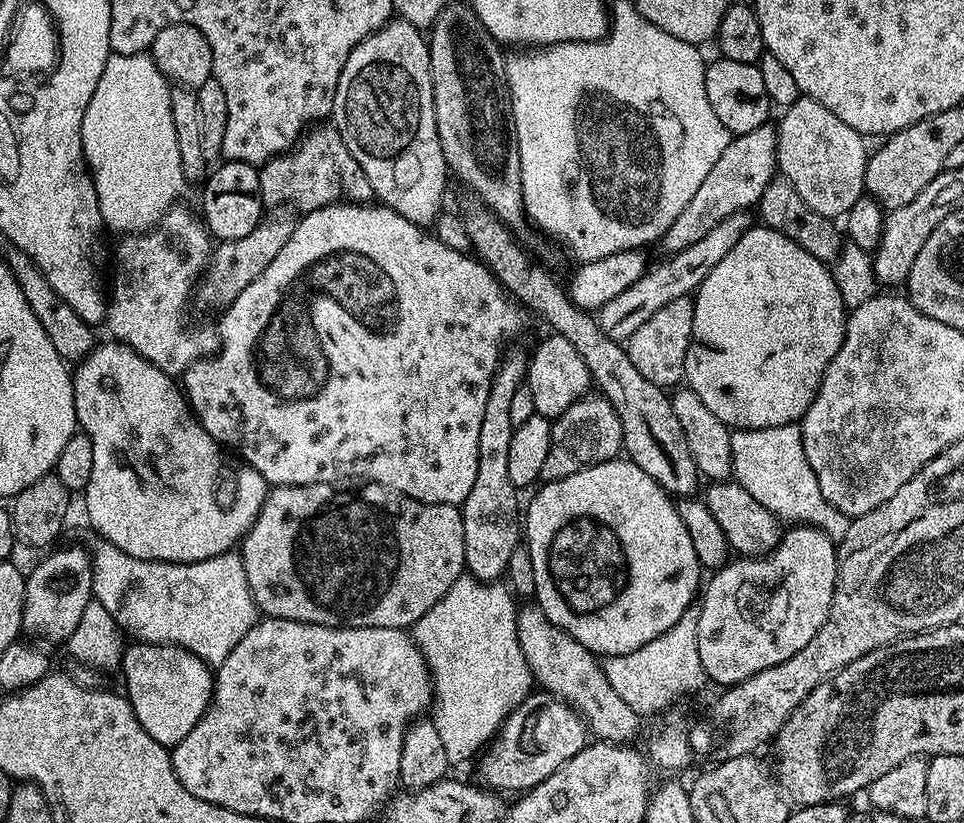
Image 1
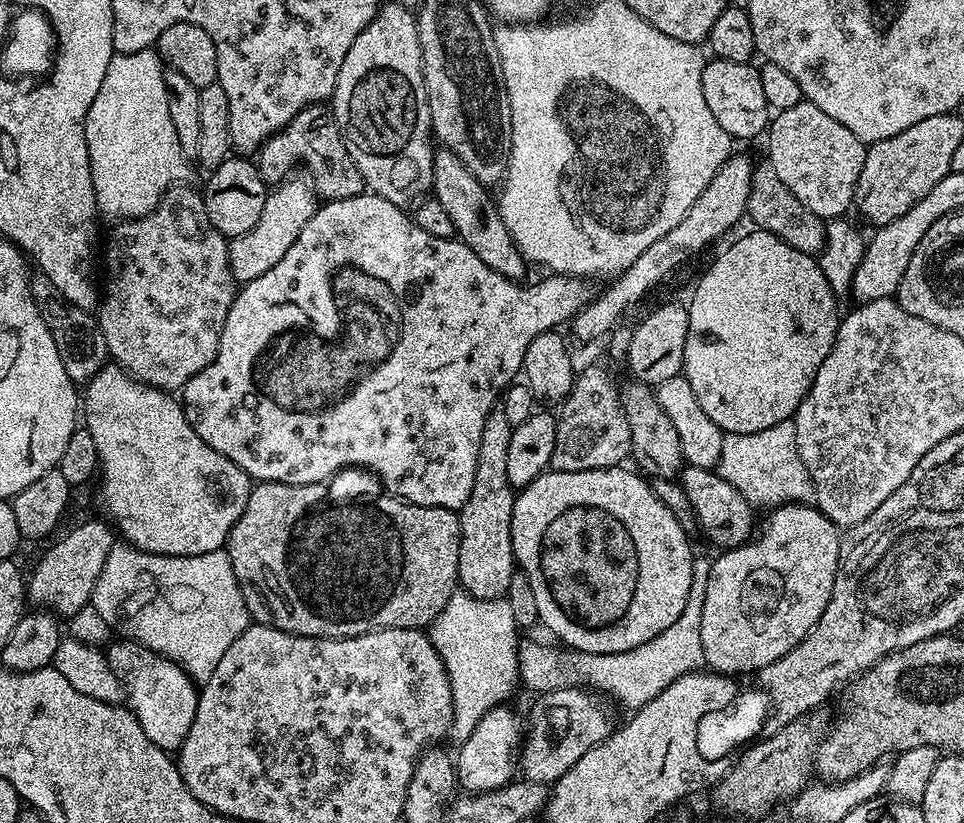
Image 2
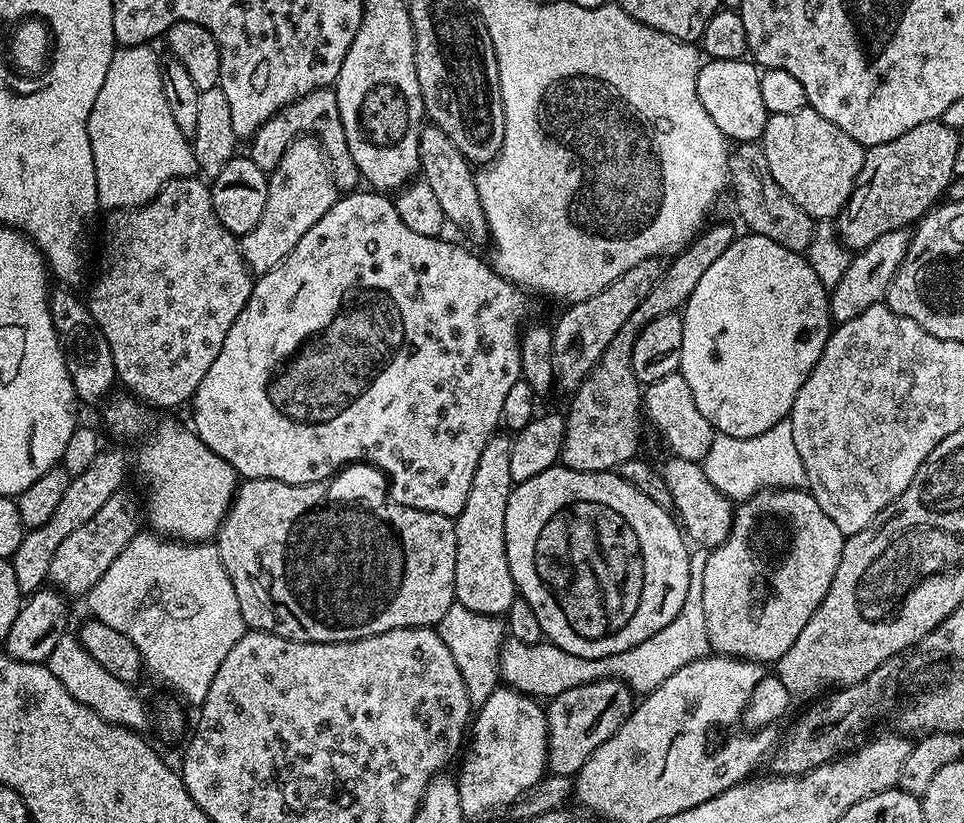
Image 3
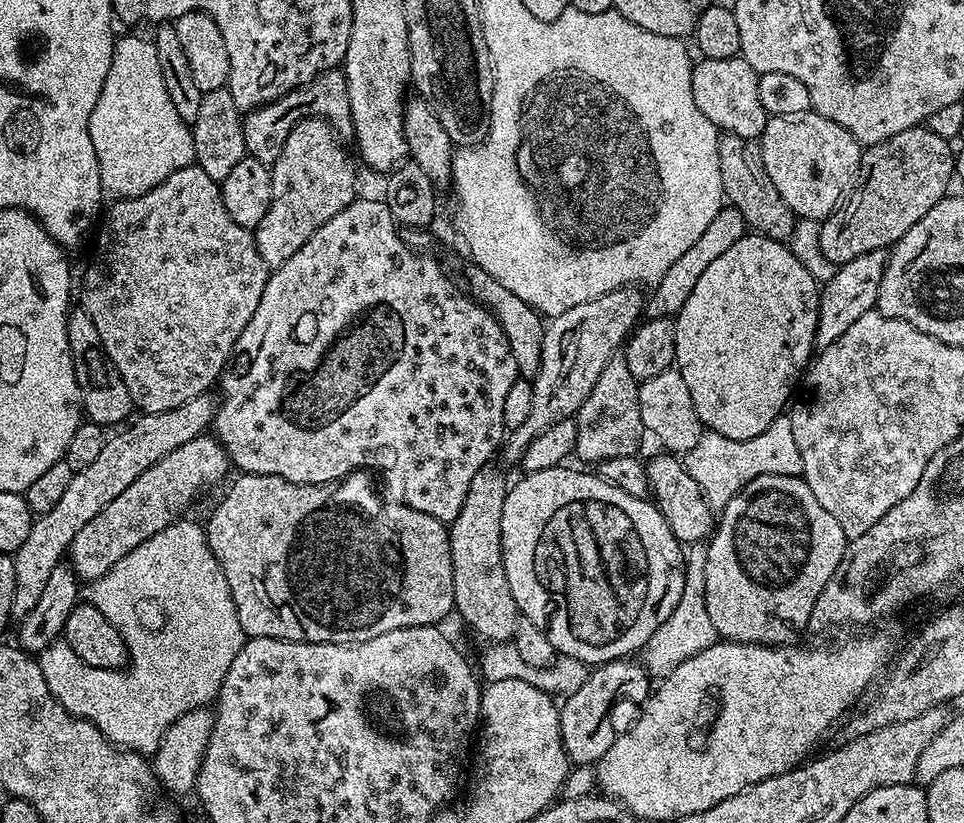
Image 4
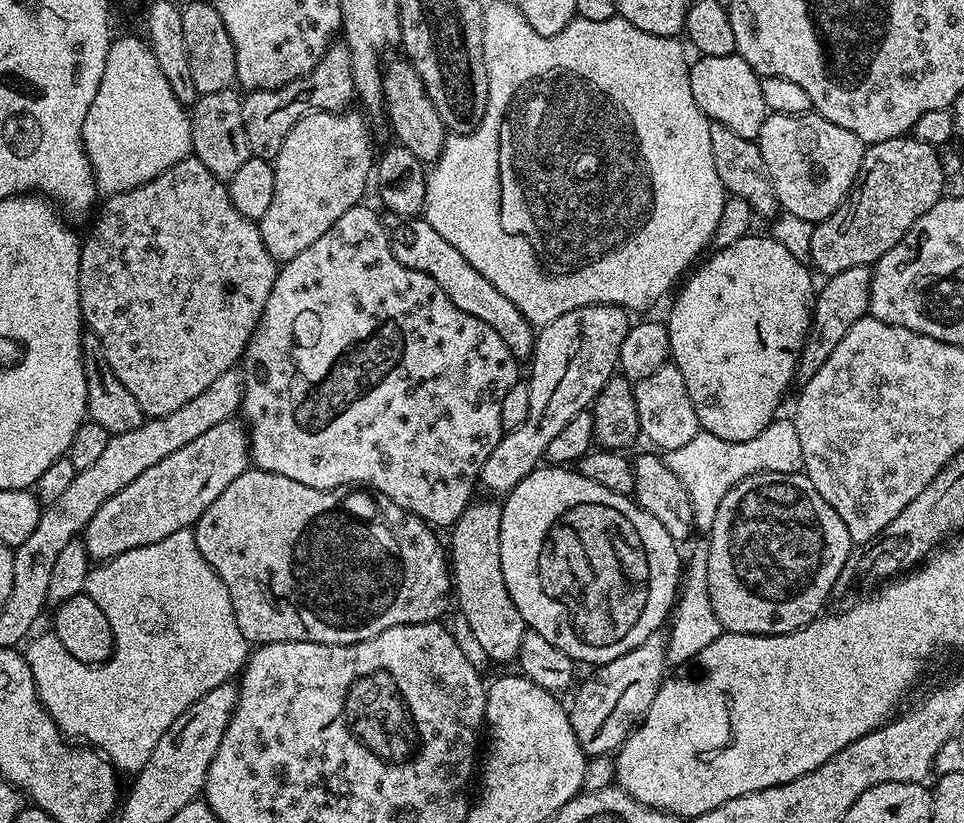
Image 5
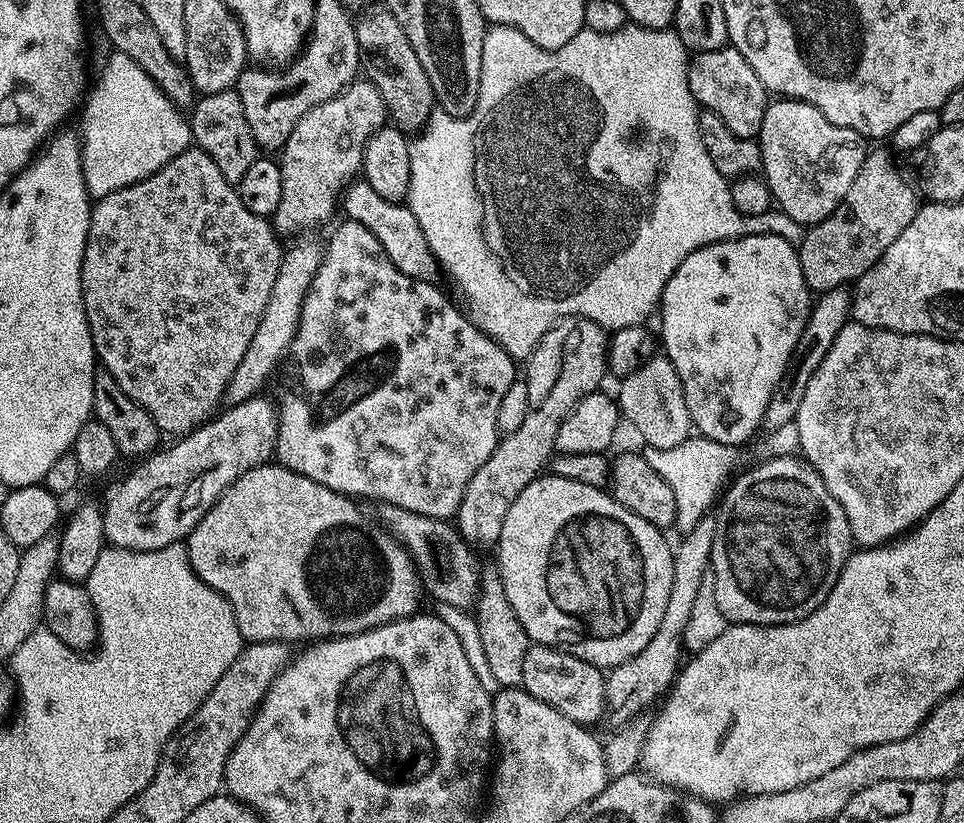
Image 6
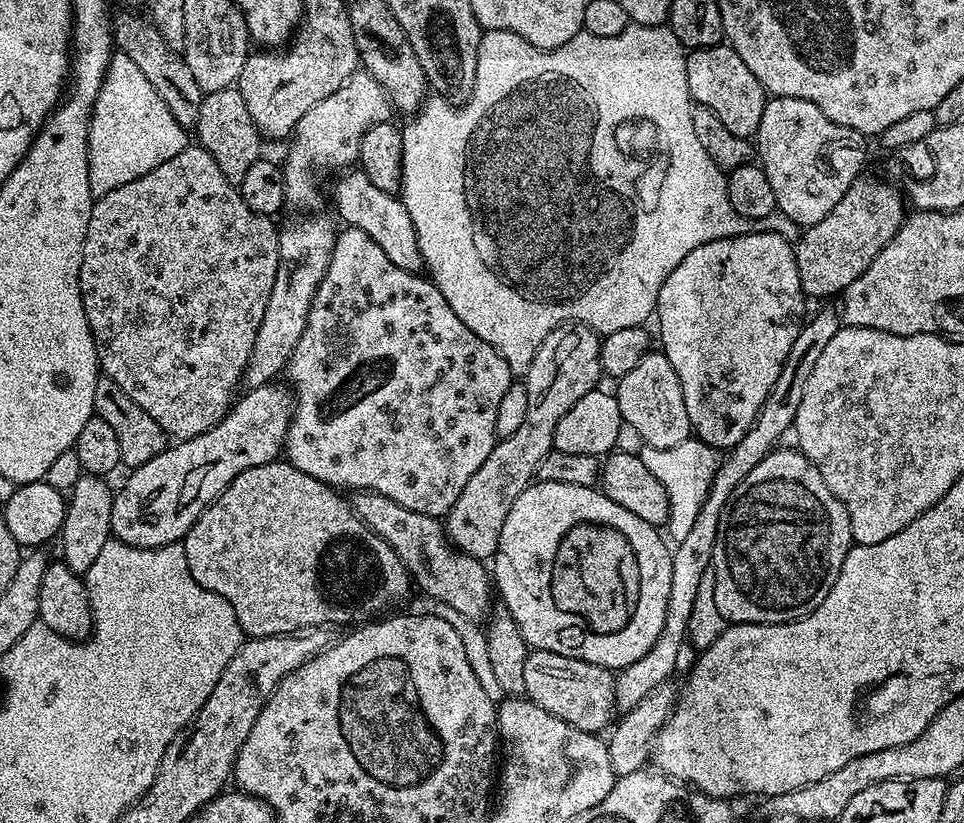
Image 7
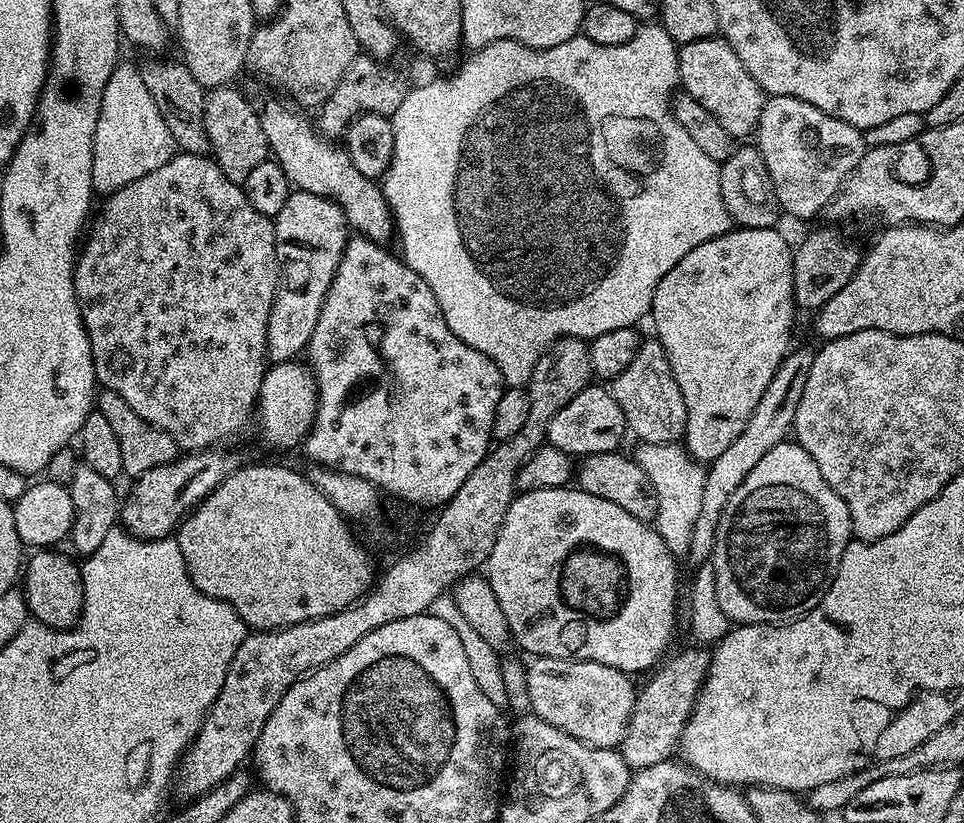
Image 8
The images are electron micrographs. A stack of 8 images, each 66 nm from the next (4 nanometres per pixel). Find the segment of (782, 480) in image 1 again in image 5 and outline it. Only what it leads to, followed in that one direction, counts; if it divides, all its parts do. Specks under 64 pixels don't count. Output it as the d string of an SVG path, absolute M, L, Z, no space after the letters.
M777 418L754 438L746 442L726 442L714 434L701 430L686 446L667 453L670 470L682 482L692 507L692 523L697 529L711 529L714 514L722 498L740 480L753 476L756 472L799 472L803 469L802 446L798 443L798 430L791 419Z

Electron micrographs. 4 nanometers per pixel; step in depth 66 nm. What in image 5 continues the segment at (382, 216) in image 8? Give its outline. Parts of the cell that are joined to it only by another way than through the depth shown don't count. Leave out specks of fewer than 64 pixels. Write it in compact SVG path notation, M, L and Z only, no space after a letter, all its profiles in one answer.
M401 219L396 225L391 225L390 239L392 253L398 262L410 270L418 270L434 278L434 282L442 286L442 292L446 298L450 298L450 302L454 302L454 306L458 306L458 310L490 325L498 338L506 342L517 362L531 361L532 352L536 348L537 329L524 317L522 310L518 310L518 306L514 306L514 302L510 302L510 298L506 298L506 294L502 294L494 282L478 274L478 270L474 270L474 266L470 266L470 262L466 262L466 258L462 258L462 254L458 254L458 250L454 250L454 246L450 246L450 242L446 242L446 238L442 238L442 234L438 234L438 230L434 230L428 220Z

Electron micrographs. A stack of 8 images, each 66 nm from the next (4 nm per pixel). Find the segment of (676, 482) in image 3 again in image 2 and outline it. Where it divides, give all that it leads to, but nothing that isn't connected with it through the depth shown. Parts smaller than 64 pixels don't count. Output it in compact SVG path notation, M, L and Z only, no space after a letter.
M685 467L678 477L678 483L686 497L690 500L693 514L699 531L704 531L704 536L712 544L717 544L717 549L727 550L737 548L745 544L754 535L754 524L752 528L753 505L748 503L730 482L720 477L719 471L710 468Z

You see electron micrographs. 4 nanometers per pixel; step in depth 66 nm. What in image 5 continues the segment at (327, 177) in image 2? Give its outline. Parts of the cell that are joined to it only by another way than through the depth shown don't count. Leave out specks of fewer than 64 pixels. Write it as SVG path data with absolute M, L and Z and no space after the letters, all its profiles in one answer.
M334 42L326 54L302 78L281 88L248 92L242 99L242 126L246 126L246 138L250 142L252 155L263 160L275 161L286 134L290 134L293 124L310 112L343 112L353 103L356 95L352 55L347 43Z

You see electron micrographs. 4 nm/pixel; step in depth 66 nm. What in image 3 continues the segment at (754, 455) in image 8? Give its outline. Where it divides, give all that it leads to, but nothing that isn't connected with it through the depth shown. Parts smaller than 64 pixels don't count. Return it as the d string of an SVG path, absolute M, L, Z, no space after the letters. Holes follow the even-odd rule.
M908 228L890 230L890 234L882 234L882 238L874 238L870 246L859 249L853 255L850 266L846 266L846 274L838 286L830 290L828 305L836 324L850 322L850 318L858 318L862 310L870 310L870 306L881 303L888 295L890 282L894 282L894 274L898 274L898 266L906 256L910 232ZM595 680L574 690L551 697L546 704L548 718L548 763L547 771L554 776L575 777L580 767L588 761L622 726L634 707L634 693L621 680Z

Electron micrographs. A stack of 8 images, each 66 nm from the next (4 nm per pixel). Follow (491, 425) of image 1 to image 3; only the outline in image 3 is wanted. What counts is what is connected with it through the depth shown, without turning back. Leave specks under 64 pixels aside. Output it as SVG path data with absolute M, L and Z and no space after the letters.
M497 434L486 442L482 458L478 458L478 470L474 470L474 482L470 482L470 494L466 494L466 506L462 514L454 517L456 522L456 557L454 558L455 603L474 610L474 614L503 617L518 598L516 583L510 574L510 562L506 558L506 502L510 502L513 490L510 478L510 446L512 436Z

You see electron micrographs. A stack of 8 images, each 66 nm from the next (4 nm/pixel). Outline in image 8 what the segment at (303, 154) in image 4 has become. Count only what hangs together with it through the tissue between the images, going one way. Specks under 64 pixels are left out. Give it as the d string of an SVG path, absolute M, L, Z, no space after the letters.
M358 54L354 62L342 74L342 82L330 94L325 104L319 109L320 116L316 119L317 127L324 136L329 138L341 137L350 121L361 116L364 112L373 112L379 116L392 117L402 106L406 85L404 80L394 69L384 69L385 65L367 54Z

